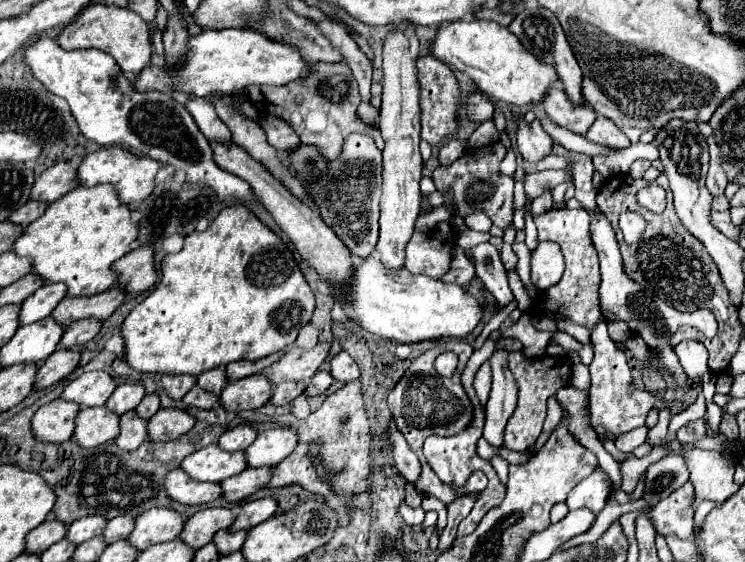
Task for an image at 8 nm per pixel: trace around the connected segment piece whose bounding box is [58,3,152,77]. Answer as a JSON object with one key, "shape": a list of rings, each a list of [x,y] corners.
{"shape":[[[92,3],[72,25],[68,25],[60,35],[58,43],[64,49],[100,49],[116,59],[128,77],[136,77],[150,63],[152,57],[152,27],[138,13],[122,9],[116,5]]]}

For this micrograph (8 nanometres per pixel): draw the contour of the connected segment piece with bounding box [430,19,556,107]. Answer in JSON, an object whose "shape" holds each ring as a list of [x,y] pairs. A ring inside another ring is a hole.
{"shape":[[[474,19],[440,25],[430,41],[430,53],[442,63],[454,65],[458,71],[468,75],[490,99],[506,101],[518,107],[528,107],[530,101],[542,101],[548,85],[556,81],[556,71],[552,71],[550,65],[544,65],[540,59],[528,53],[520,45],[518,37],[494,21]]]}

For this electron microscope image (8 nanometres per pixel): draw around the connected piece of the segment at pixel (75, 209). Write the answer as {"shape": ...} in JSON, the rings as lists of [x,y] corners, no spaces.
{"shape":[[[110,185],[76,187],[50,203],[44,215],[30,223],[14,241],[12,249],[18,257],[32,261],[32,273],[44,283],[64,283],[68,287],[66,297],[90,297],[116,283],[116,273],[110,267],[130,251],[136,233],[130,209],[118,201]]]}

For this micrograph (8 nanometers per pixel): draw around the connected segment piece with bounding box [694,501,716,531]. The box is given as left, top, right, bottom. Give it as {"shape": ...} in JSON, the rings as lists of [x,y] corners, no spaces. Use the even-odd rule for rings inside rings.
{"shape":[[[702,501],[700,505],[698,505],[698,509],[696,509],[696,515],[694,515],[694,525],[696,525],[696,531],[702,527],[702,521],[704,521],[704,517],[714,509],[714,501]]]}

